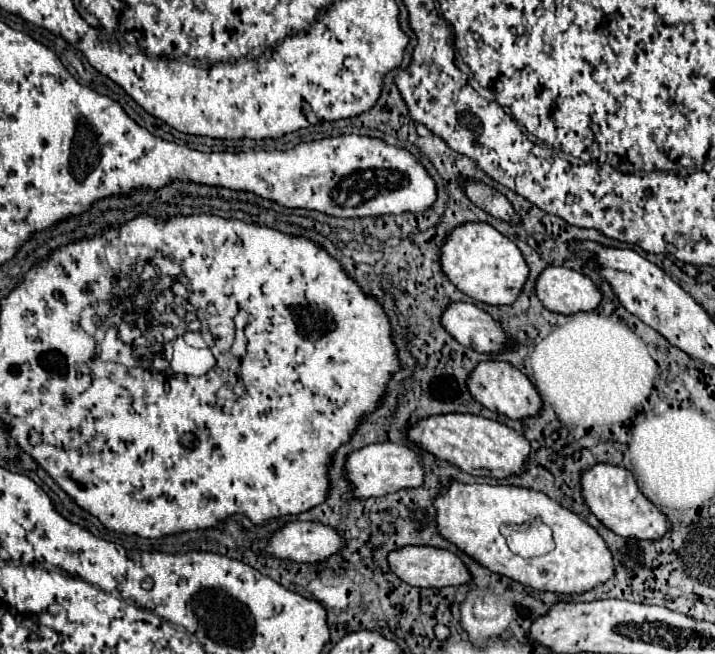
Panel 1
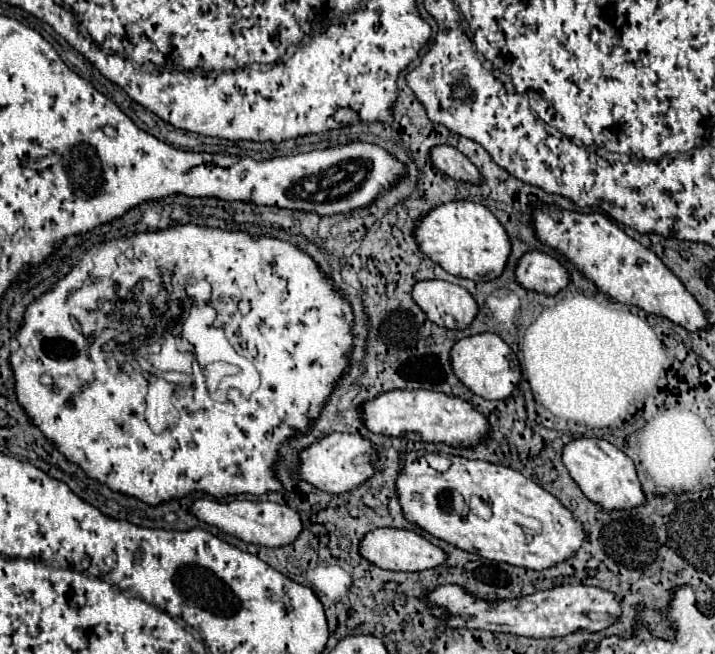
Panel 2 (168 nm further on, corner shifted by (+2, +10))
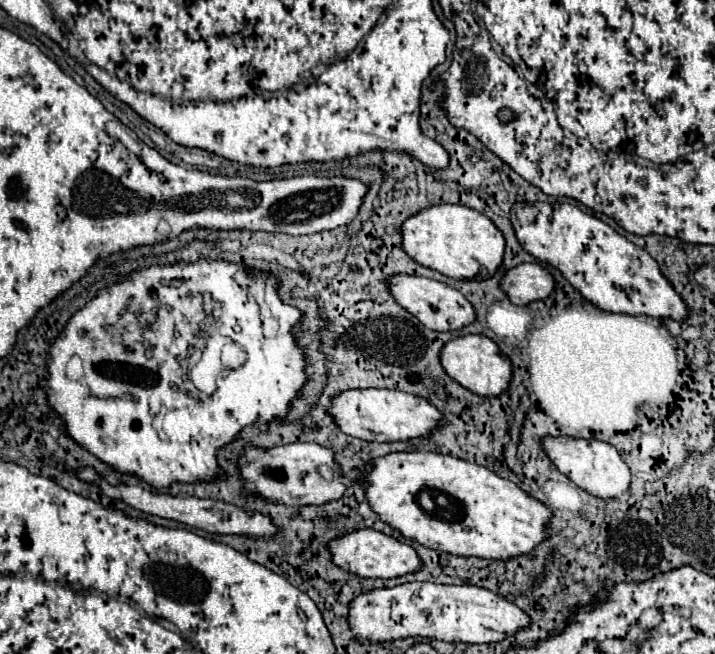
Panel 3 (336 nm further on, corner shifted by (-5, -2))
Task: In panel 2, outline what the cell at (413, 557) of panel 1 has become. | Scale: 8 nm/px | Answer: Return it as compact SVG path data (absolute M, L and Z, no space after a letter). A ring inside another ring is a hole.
M375 528L373 532L367 532L359 544L359 554L373 566L393 570L393 572L421 572L439 566L447 558L441 548L433 546L417 532L397 530L397 528Z

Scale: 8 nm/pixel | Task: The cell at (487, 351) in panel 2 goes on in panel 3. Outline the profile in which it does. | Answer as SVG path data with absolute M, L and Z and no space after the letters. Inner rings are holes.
M468 334L468 336L462 336L462 338L448 342L444 346L444 352L442 352L442 364L452 380L456 380L458 384L462 384L464 388L468 388L470 392L474 392L478 396L484 396L484 398L502 396L510 388L512 364L500 352L496 342L486 338L486 336Z

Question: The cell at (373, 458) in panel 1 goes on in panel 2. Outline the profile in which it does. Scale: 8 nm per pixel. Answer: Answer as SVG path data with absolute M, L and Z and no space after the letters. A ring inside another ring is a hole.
M333 432L321 440L317 440L315 444L299 450L299 466L293 476L323 492L341 494L341 492L361 486L367 478L371 478L375 472L373 470L375 460L377 460L377 450L371 446L369 440L365 440L357 434Z

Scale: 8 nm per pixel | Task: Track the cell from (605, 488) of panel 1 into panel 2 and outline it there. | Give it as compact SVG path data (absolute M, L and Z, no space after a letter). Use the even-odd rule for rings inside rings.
M577 438L563 446L561 460L569 470L571 478L577 482L581 492L593 500L595 504L603 506L605 510L621 510L621 508L635 508L645 502L645 494L641 490L633 460L623 454L617 446L603 438Z

